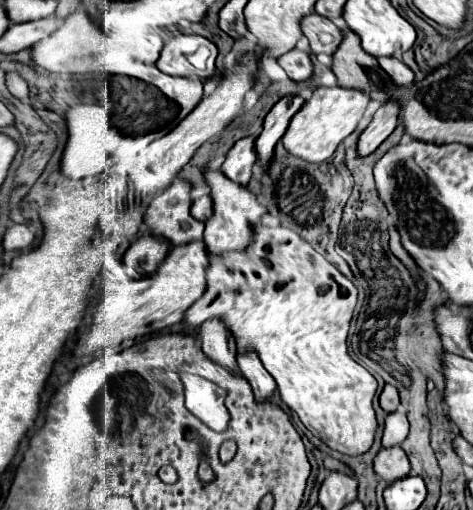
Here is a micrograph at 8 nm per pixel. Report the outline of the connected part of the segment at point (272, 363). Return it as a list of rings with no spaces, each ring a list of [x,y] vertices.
[[[261,226],[255,230],[255,242],[251,244],[251,250],[225,254],[223,258],[213,258],[211,254],[207,284],[207,294],[203,294],[203,298],[199,298],[199,302],[187,310],[185,322],[197,328],[203,324],[203,320],[219,316],[235,334],[239,352],[257,350],[265,370],[277,382],[281,400],[299,416],[311,434],[315,434],[331,450],[347,456],[363,456],[369,452],[379,428],[373,408],[377,380],[347,352],[349,322],[357,304],[355,284],[345,274],[341,274],[337,266],[325,260],[325,256],[315,252],[309,242],[283,226]]]

